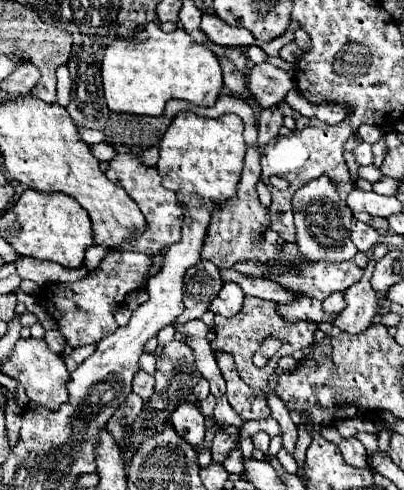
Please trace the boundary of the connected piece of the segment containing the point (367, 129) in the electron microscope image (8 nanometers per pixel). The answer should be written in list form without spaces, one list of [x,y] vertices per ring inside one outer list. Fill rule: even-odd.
[[[362,125],[360,129],[358,129],[358,137],[362,139],[362,141],[368,141],[368,143],[376,143],[378,139],[382,139],[382,129],[380,127],[374,127],[374,125]]]

